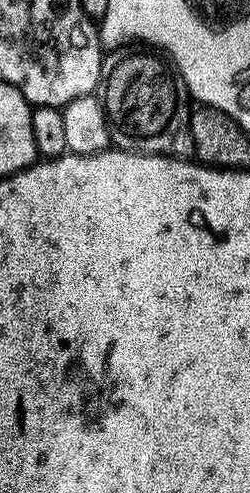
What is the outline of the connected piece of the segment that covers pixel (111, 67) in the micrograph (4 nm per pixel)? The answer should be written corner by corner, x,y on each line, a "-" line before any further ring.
123,46
107,51
102,57
100,99
102,108
106,111
110,142
115,149
141,152
143,156
175,158
186,158
193,153
194,143
190,133
192,104
188,99
182,76
165,55
142,46

